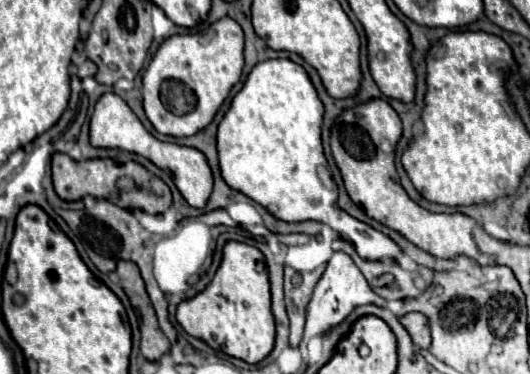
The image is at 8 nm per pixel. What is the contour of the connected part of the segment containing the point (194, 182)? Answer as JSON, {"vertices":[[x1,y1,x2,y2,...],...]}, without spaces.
{"vertices":[[115,92,103,94,93,110,91,116,91,144,97,148,121,148,127,152,135,152,139,156,149,158,155,166,161,170,167,170,177,186,177,190,183,194,183,198,193,206,193,208,203,208,211,196,213,190,213,176,211,168,197,148,189,146,179,146,173,142,161,142,153,134,145,130,141,120,133,114,133,110,127,106,127,102,117,96]]}

